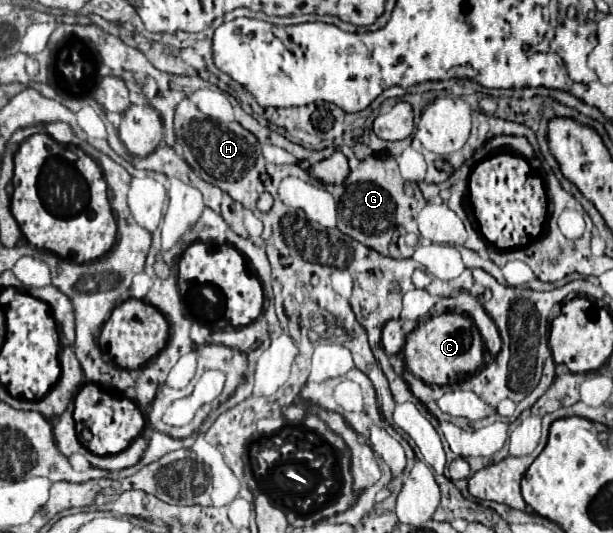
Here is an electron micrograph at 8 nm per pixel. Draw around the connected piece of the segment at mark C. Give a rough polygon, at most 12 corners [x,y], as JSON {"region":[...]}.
{"region":[[430,316],[408,336],[408,370],[426,384],[474,374],[484,340],[472,318]]}

